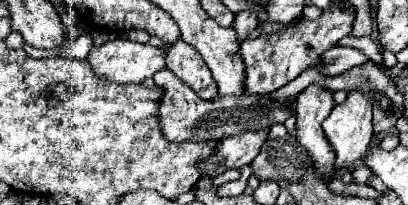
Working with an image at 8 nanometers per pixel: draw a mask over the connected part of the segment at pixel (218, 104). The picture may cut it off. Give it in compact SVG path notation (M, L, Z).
M159 70L155 74L155 84L163 90L159 104L163 136L181 142L181 140L205 140L217 142L227 136L235 136L253 128L269 128L271 124L283 124L287 120L287 104L273 104L269 96L223 96L217 100L201 100L193 90L179 80L169 70Z

